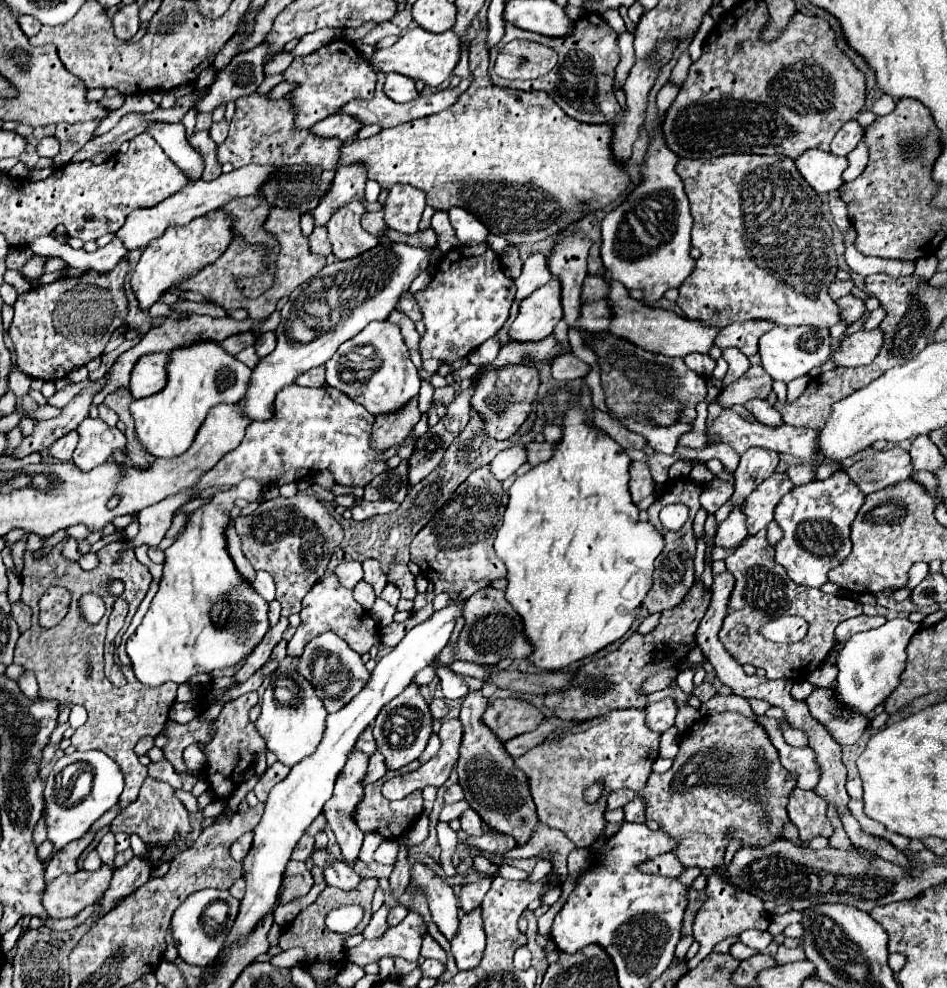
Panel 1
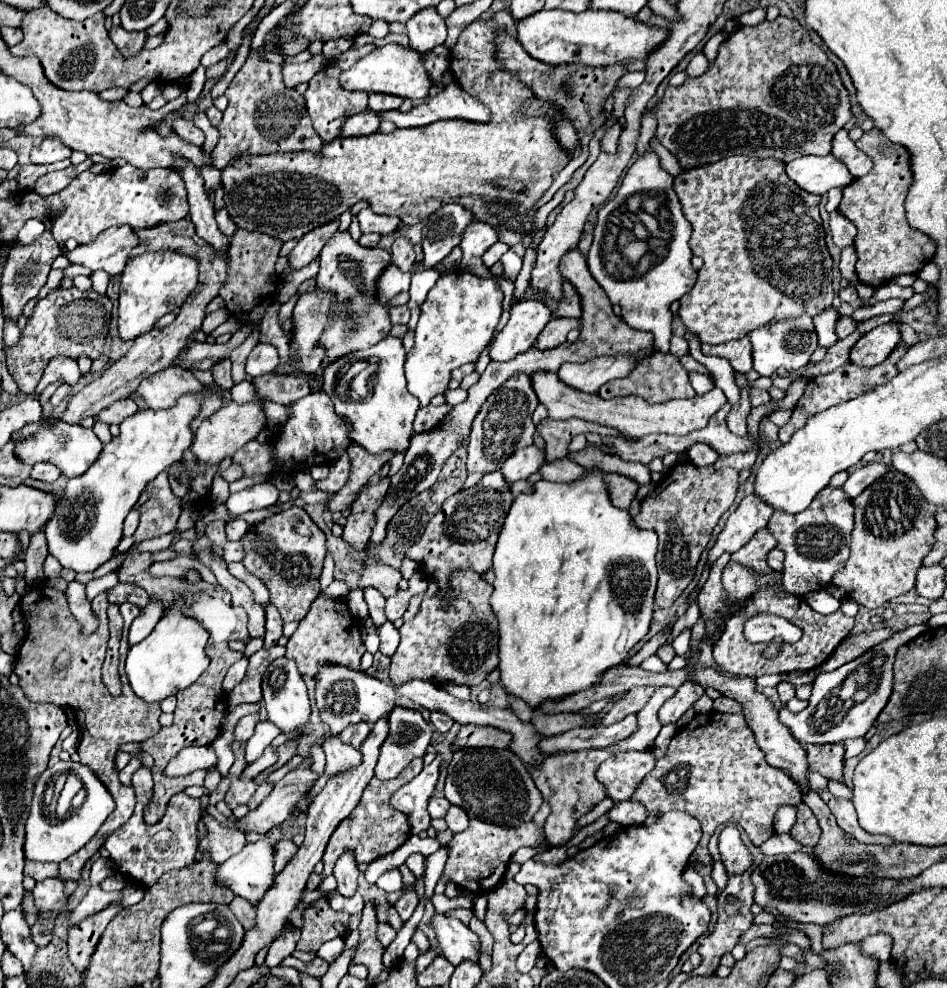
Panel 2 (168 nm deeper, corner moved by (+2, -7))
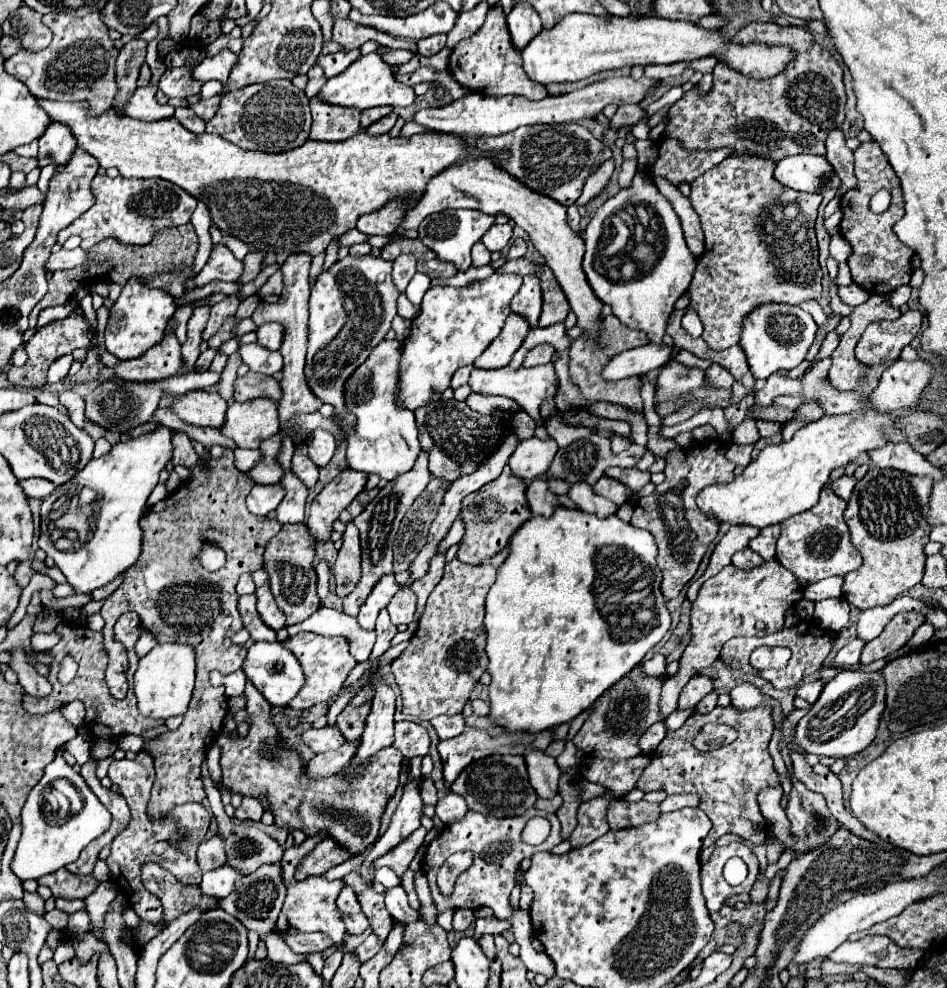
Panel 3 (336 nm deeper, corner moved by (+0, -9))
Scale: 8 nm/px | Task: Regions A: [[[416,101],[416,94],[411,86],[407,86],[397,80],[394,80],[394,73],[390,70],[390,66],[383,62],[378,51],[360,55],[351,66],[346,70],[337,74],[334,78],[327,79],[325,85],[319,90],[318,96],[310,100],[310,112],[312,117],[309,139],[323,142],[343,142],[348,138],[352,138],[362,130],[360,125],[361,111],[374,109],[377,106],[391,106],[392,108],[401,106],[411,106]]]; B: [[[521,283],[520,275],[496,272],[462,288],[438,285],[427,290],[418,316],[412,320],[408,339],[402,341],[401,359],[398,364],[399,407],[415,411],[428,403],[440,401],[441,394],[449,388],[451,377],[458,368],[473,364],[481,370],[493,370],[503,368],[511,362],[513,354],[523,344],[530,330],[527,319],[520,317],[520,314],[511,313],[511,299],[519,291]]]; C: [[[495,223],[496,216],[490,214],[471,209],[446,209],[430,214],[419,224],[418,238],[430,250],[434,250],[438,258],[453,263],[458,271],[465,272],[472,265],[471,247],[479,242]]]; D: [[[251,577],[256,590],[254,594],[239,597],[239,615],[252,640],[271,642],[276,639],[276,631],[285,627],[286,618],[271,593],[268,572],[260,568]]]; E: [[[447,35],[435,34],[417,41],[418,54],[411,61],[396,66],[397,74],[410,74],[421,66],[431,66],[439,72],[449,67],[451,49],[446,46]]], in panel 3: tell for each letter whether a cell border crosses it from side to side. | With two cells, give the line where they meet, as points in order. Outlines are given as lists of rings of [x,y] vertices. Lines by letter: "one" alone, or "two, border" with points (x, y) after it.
A: two, border (318, 96), (325, 104), (340, 105), (360, 111)
B: two, border (511, 313), (504, 320), (499, 333), (473, 363)
C: one
D: two, border (254, 594), (255, 608), (258, 616), (275, 631)
E: two, border (445, 44), (432, 55), (423, 56), (418, 54)

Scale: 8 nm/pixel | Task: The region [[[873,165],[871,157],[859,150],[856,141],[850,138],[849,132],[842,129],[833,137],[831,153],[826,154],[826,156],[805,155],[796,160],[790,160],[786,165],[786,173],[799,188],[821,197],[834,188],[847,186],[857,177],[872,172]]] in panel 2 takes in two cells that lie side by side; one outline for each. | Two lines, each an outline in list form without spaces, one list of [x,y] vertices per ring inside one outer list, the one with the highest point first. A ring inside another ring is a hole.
[[[846,129],[839,130],[836,136],[833,137],[830,154],[835,156],[837,160],[841,160],[842,164],[846,164],[854,179],[872,172],[873,160],[865,152],[857,148],[856,141],[850,138],[849,132]]]
[[[830,153],[826,156],[805,155],[790,160],[786,165],[786,173],[799,188],[820,197],[834,188],[854,182],[854,176],[851,176],[846,164]]]

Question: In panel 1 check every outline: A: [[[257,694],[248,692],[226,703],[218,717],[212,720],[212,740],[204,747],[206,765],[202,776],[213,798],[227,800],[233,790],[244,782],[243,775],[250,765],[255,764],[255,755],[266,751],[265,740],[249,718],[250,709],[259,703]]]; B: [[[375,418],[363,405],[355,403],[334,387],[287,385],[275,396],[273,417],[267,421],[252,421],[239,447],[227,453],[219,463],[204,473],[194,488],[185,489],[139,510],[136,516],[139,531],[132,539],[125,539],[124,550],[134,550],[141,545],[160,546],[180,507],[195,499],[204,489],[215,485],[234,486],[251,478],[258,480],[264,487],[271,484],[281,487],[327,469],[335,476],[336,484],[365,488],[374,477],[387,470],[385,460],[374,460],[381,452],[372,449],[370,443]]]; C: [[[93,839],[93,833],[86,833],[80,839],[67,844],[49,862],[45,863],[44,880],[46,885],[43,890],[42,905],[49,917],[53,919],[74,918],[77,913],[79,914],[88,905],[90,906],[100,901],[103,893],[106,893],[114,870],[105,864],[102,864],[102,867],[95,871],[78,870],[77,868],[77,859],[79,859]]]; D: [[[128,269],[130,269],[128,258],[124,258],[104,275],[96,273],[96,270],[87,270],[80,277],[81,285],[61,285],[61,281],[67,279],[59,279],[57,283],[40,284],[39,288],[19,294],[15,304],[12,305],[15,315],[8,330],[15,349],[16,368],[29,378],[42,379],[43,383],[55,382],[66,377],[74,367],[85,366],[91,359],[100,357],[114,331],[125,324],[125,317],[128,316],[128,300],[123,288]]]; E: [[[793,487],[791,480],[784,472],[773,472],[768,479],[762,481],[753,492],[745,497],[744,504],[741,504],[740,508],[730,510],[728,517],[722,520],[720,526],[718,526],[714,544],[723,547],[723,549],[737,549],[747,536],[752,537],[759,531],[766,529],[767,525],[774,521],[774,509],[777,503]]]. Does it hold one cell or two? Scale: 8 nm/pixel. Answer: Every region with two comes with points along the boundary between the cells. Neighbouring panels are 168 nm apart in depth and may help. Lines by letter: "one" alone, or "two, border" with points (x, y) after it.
A: one
B: one
C: two, border (77, 870), (61, 874), (46, 882)
D: one
E: two, border (740, 508), (744, 515), (745, 528), (748, 535)

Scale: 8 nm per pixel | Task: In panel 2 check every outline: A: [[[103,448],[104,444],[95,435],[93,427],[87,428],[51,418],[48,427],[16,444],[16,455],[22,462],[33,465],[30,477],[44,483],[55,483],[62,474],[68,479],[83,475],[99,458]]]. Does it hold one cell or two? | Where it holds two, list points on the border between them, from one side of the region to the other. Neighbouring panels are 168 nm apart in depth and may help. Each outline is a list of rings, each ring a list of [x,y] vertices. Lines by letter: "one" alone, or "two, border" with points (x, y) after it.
A: two, border (33, 465), (37, 461), (51, 461), (62, 473)

